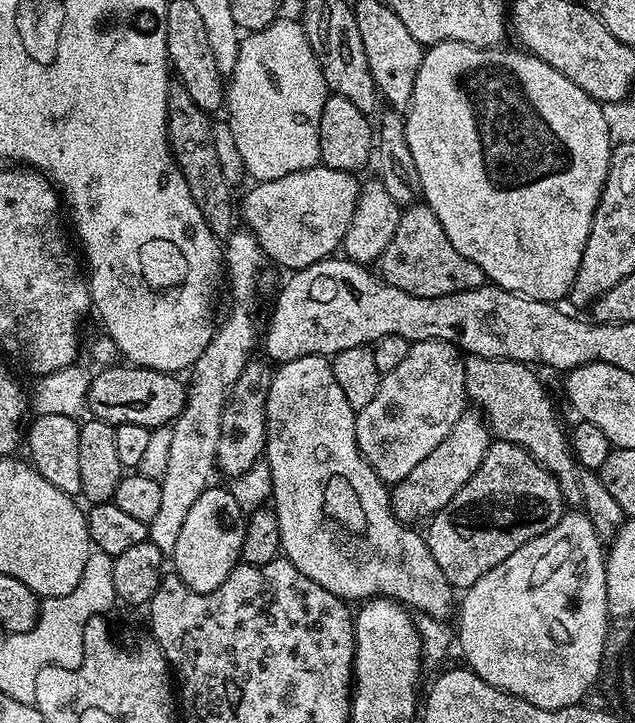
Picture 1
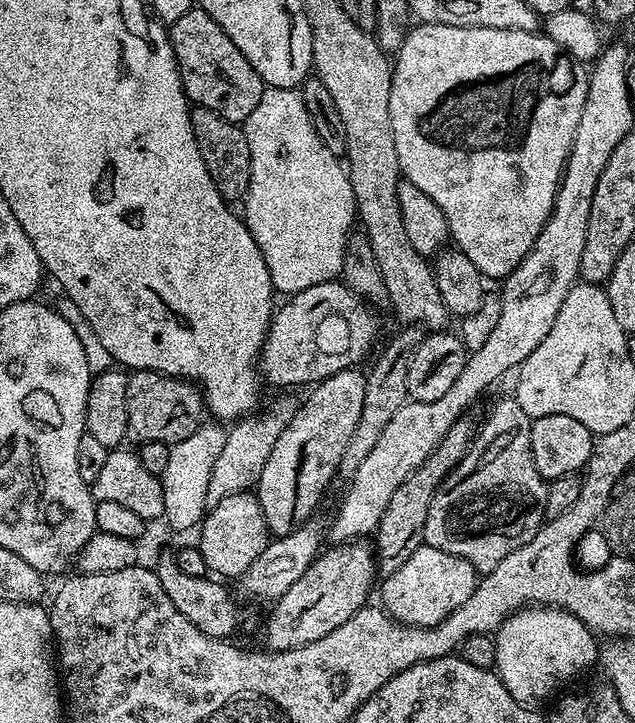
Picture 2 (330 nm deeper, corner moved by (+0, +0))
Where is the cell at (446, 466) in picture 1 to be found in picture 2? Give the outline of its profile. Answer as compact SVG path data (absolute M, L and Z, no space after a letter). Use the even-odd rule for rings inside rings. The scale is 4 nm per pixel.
M366 543L325 547L306 570L306 574L302 574L302 578L298 578L298 582L294 582L286 594L274 601L268 625L264 628L263 647L267 651L285 652L310 642L318 642L318 638L326 638L330 630L342 626L346 618L354 618L356 611L369 603L368 595L371 592L373 595L378 569L373 545Z

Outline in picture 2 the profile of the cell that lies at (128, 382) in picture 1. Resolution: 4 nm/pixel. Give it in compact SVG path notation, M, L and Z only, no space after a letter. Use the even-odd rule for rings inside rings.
M338 280L307 287L306 290L293 293L287 300L289 301L281 309L279 307L273 313L261 348L260 366L263 379L267 383L269 381L274 386L284 388L282 390L302 384L312 386L343 369L359 365L358 362L371 348L378 332L377 313L369 305Z

